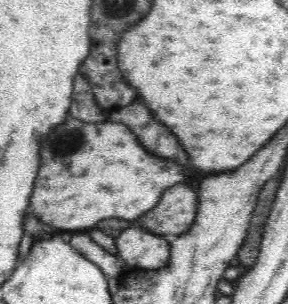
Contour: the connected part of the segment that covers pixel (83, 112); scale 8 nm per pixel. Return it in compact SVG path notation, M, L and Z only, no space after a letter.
M79 73L74 77L73 97L71 97L71 115L85 123L103 123L107 111L96 104L89 80Z

